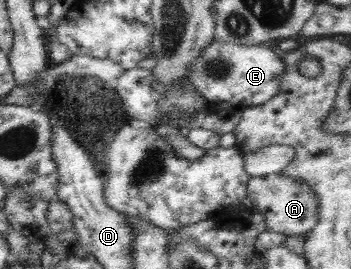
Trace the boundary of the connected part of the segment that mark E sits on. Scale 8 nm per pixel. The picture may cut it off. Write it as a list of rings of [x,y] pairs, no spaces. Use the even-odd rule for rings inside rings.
[[[213,40],[206,45],[201,55],[189,66],[189,81],[209,103],[230,102],[234,109],[248,114],[253,106],[258,106],[279,91],[285,62],[282,56],[262,44],[236,44]]]

